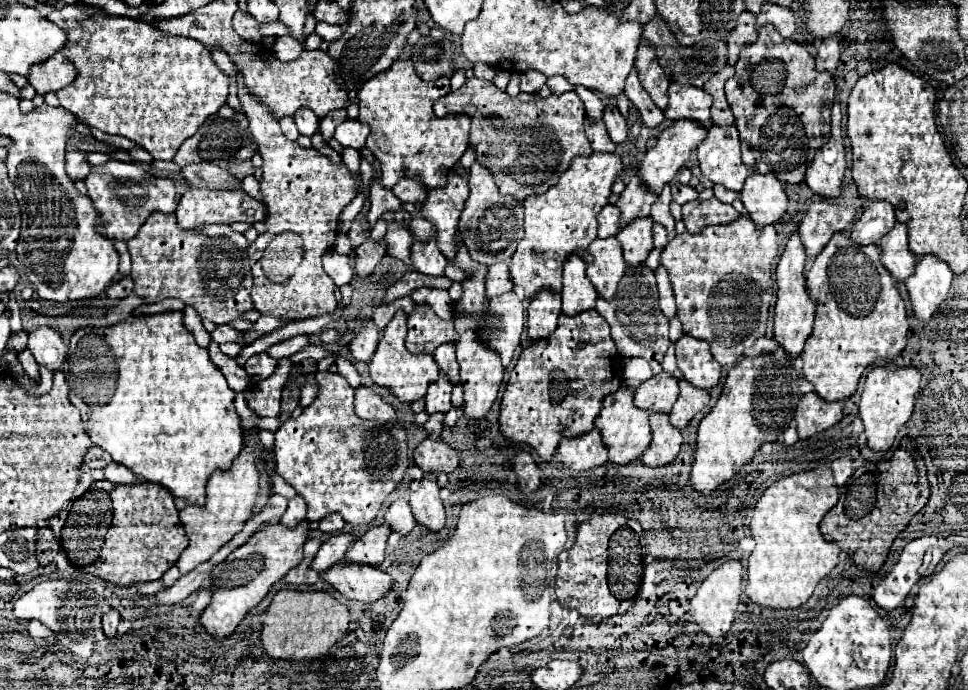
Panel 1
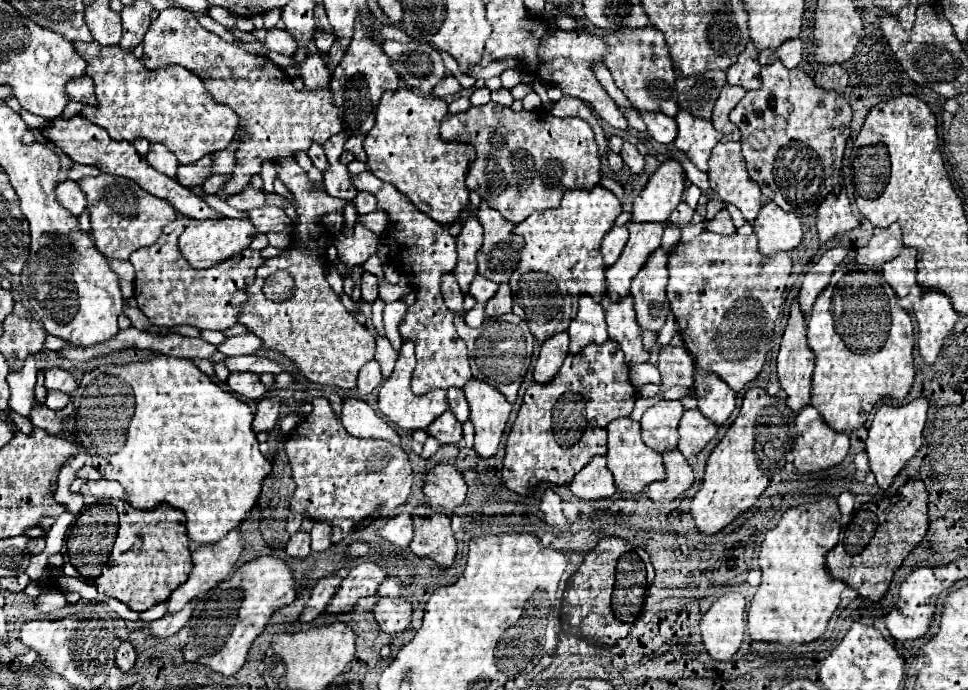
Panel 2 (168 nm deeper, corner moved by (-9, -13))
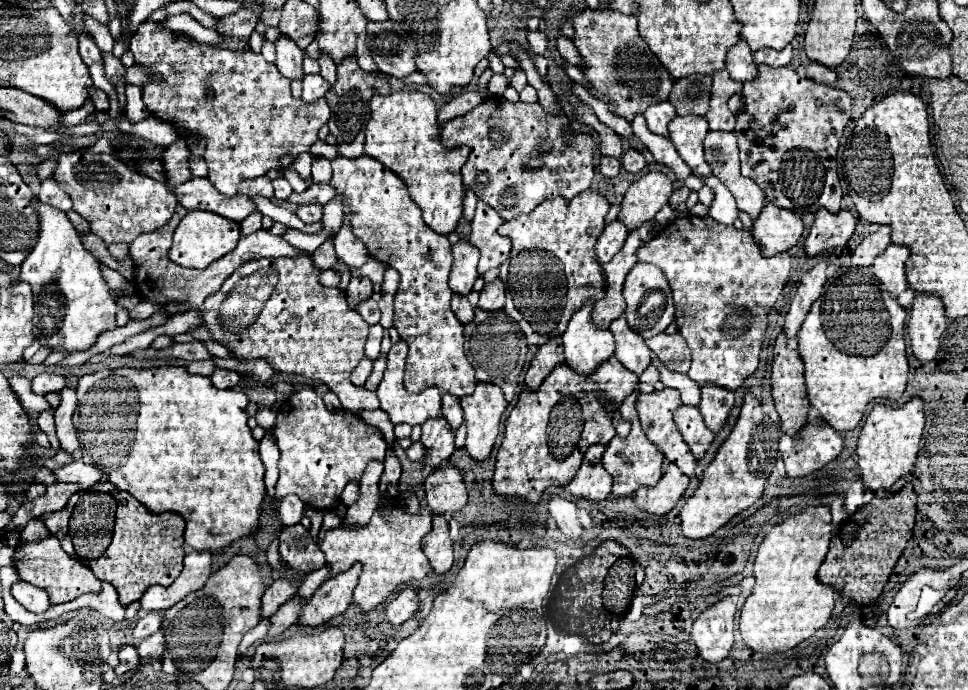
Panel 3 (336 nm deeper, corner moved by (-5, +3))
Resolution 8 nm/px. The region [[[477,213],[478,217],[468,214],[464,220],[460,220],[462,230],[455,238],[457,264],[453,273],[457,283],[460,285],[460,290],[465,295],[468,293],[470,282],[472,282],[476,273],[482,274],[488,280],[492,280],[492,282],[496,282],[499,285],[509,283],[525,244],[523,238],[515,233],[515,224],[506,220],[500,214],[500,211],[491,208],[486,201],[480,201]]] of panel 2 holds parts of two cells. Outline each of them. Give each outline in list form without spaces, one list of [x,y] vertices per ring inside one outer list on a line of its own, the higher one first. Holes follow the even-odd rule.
[[[480,201],[477,208],[478,220],[483,228],[483,244],[476,252],[477,273],[499,285],[509,283],[520,260],[520,254],[525,244],[523,238],[515,233],[515,224],[506,220],[500,211],[491,208],[486,201]]]
[[[468,214],[460,220],[462,227],[455,238],[457,244],[457,264],[453,273],[460,290],[467,294],[470,282],[477,273],[476,252],[483,244],[483,228],[476,216]]]

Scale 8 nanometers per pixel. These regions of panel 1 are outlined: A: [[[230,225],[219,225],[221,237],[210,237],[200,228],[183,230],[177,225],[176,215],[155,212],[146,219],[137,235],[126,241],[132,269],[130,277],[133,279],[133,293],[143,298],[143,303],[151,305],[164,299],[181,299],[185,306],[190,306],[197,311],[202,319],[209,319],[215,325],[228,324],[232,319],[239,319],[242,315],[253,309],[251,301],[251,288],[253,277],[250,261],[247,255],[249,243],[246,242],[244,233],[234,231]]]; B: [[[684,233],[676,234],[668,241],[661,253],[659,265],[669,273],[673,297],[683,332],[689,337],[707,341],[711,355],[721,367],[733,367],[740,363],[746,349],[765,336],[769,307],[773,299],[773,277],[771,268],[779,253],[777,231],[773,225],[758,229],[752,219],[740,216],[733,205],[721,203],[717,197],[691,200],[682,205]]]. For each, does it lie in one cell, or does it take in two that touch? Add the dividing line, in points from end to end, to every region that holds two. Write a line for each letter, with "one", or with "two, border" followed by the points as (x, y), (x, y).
A: one
B: two, border (739, 215), (727, 224), (709, 224), (698, 231), (686, 230)

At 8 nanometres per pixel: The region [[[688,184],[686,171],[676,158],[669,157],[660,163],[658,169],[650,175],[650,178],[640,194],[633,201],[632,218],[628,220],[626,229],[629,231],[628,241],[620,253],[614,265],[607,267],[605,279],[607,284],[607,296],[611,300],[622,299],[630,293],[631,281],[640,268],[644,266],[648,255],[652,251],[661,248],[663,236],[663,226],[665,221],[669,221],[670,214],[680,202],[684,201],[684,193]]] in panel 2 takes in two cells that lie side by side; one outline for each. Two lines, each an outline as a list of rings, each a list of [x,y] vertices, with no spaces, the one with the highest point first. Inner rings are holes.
[[[676,158],[660,163],[640,194],[633,201],[634,222],[669,221],[670,214],[680,202],[688,184],[686,171]]]
[[[628,220],[628,241],[614,265],[607,267],[605,279],[607,296],[611,300],[622,299],[630,293],[631,281],[644,266],[648,255],[661,248],[662,222],[634,222]]]

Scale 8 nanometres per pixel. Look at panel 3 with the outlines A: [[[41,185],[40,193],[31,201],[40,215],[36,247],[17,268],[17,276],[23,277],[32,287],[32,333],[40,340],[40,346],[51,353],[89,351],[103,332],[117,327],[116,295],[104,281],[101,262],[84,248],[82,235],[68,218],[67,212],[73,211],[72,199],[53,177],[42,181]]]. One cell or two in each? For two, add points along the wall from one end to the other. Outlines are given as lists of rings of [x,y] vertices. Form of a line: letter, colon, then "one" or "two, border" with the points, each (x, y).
A: two, border (36, 198), (48, 206), (53, 206), (66, 213)

